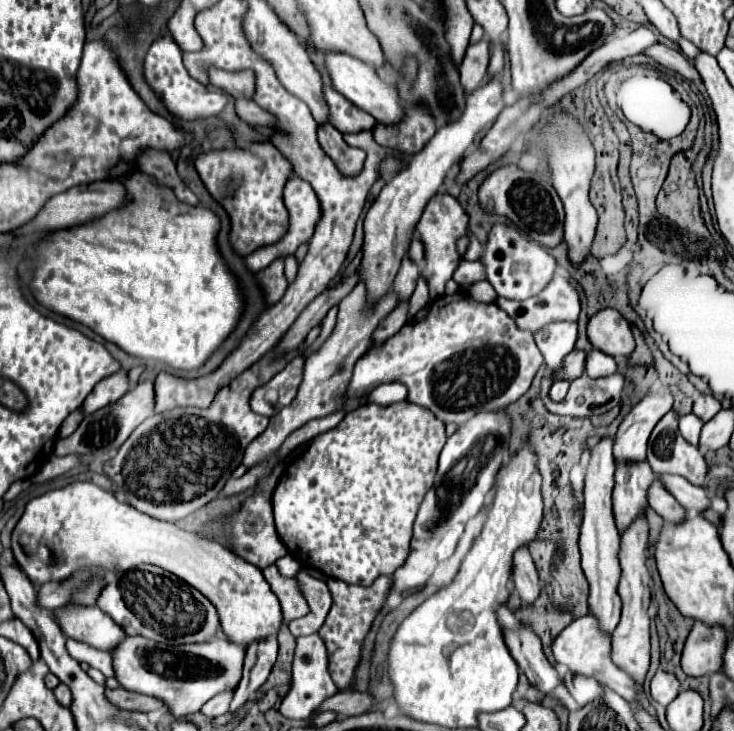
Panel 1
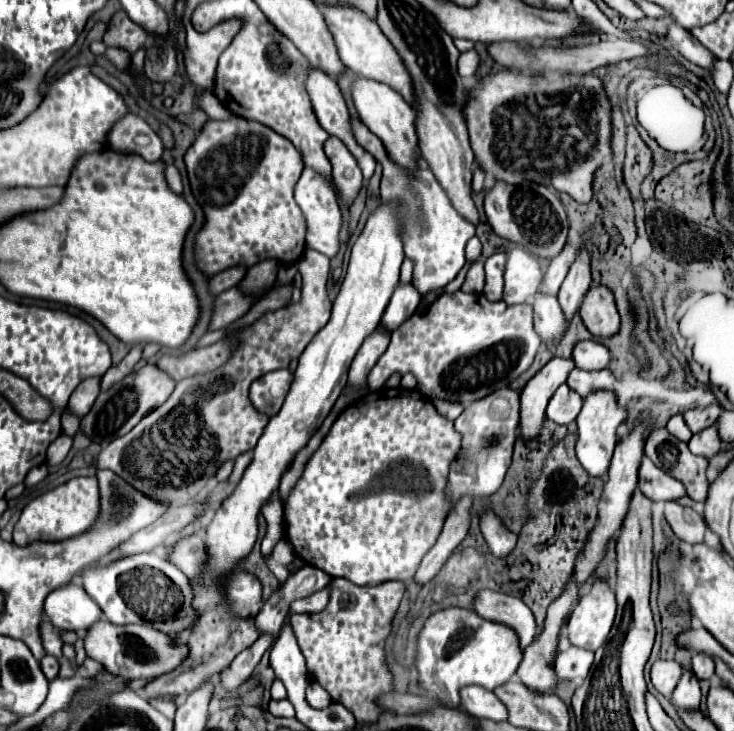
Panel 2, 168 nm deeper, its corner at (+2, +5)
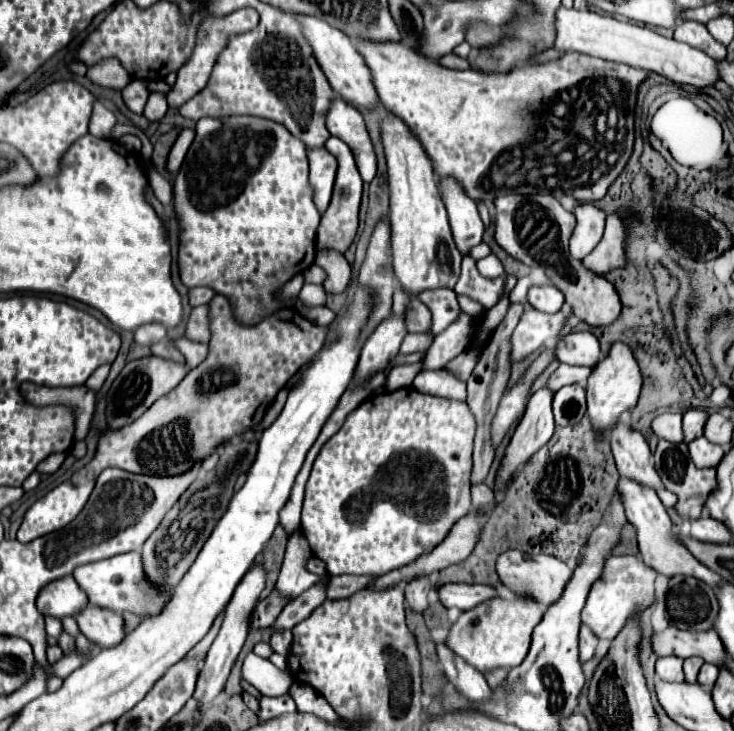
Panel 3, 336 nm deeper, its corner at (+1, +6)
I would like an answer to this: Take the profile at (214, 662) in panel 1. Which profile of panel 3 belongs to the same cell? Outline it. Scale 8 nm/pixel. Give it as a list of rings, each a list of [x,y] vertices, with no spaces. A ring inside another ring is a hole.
[[[85,607],[77,617],[81,633],[89,639],[91,645],[99,649],[109,649],[121,643],[127,635],[125,619],[121,613],[101,609],[101,607]]]

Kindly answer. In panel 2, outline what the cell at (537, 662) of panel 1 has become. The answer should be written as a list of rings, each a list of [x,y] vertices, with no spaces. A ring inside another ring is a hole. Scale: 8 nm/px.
[[[482,590],[474,598],[474,610],[478,616],[492,620],[492,622],[502,622],[510,628],[516,630],[520,638],[520,648],[524,650],[536,636],[536,622],[532,610],[520,602],[520,598],[494,592],[494,590]]]

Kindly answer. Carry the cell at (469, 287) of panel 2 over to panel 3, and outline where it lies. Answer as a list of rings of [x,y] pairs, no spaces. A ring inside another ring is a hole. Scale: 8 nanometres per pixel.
[[[493,253],[489,257],[485,257],[485,259],[479,259],[477,261],[477,269],[487,279],[495,279],[495,277],[503,275],[503,265],[501,265],[501,261]]]

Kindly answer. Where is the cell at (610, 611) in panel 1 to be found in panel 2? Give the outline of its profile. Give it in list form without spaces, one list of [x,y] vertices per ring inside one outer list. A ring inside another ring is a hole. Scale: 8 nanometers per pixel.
[[[596,390],[596,392],[590,392],[588,398],[584,398],[580,418],[576,418],[576,424],[578,424],[576,454],[588,474],[604,476],[608,472],[610,458],[616,446],[616,428],[626,420],[626,416],[628,416],[628,410],[618,404],[618,398],[612,390]]]

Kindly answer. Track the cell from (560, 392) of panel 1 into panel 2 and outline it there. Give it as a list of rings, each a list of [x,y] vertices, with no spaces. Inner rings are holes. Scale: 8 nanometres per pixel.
[[[562,384],[556,390],[556,394],[550,398],[546,416],[548,416],[548,420],[552,420],[556,424],[566,426],[576,420],[580,410],[582,410],[582,396],[578,392],[574,392],[572,388],[568,388],[568,384]]]

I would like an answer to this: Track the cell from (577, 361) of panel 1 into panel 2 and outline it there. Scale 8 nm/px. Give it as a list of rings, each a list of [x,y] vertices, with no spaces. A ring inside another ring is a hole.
[[[552,358],[524,388],[520,396],[522,416],[520,416],[520,436],[524,440],[534,440],[540,436],[546,420],[546,404],[560,384],[566,382],[568,372],[574,368],[572,360]]]

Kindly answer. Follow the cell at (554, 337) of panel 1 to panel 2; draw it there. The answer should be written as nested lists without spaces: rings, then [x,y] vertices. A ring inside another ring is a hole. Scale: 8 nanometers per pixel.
[[[544,292],[534,296],[534,324],[536,332],[540,332],[544,342],[550,342],[556,336],[564,334],[566,330],[564,314],[556,296]]]

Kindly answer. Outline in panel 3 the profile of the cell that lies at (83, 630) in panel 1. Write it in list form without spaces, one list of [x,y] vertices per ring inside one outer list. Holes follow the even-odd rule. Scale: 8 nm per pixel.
[[[69,575],[59,581],[53,581],[45,587],[45,591],[37,597],[37,609],[45,617],[75,617],[89,605],[89,599],[81,587],[77,587],[77,581]]]

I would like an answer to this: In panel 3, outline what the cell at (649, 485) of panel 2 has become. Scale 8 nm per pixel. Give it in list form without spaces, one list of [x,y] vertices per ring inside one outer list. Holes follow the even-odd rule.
[[[617,423],[609,433],[609,441],[621,477],[643,483],[651,489],[663,487],[651,461],[651,449],[639,431]]]

